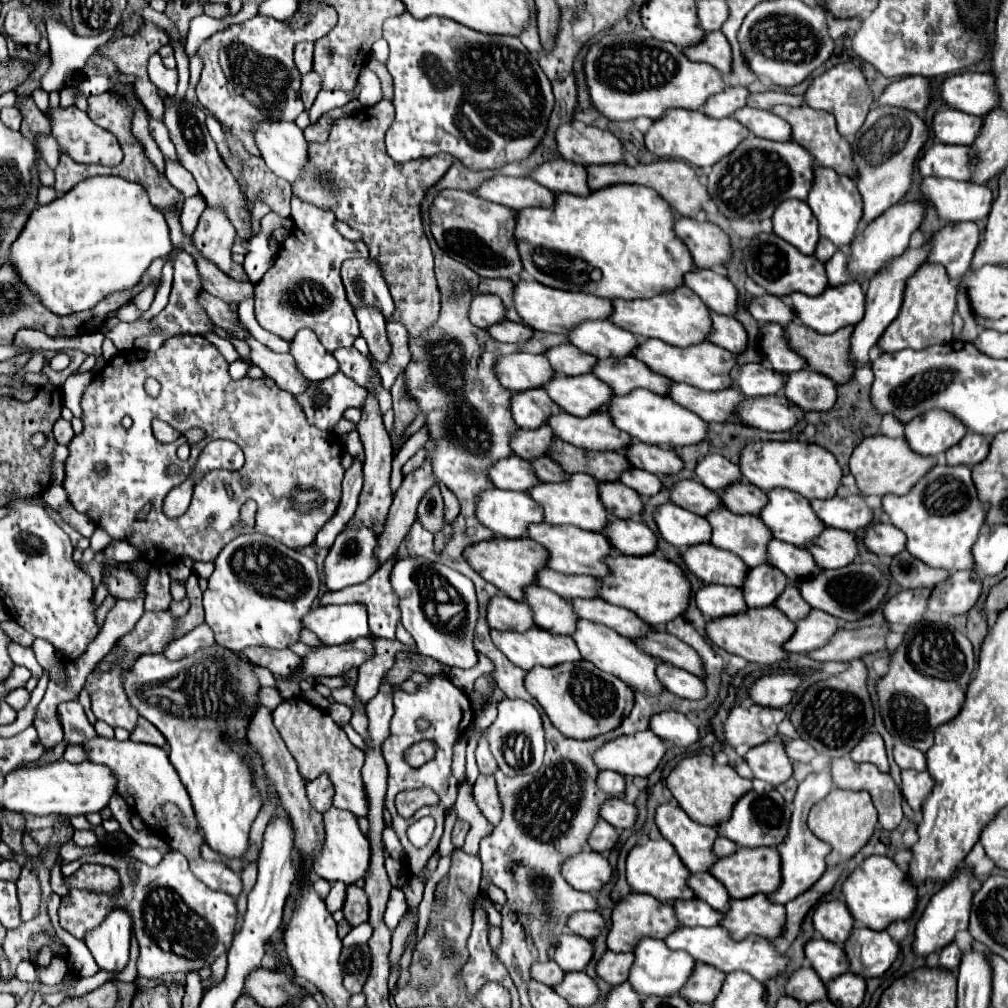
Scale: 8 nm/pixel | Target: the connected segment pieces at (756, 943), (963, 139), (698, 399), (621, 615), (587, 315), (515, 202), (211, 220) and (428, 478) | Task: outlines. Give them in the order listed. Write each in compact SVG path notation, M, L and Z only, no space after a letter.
M681 926L675 932L671 932L663 942L667 944L667 948L685 950L695 960L699 960L703 964L709 964L709 966L725 972L725 974L741 970L741 972L751 974L759 982L765 982L765 980L777 976L787 966L787 958L777 954L775 948L769 944L769 940L765 940L761 936L747 936L743 940L735 942L719 926L711 926L711 928L683 928Z
M941 108L931 122L933 134L939 142L943 144L955 144L955 146L969 146L971 140L979 134L981 128L981 118L971 116L959 110L951 108Z
M673 382L669 384L667 396L681 404L683 408L695 412L705 422L725 422L733 416L735 406L743 400L743 394L739 390L727 388L719 392L707 392L699 390L685 382Z
M573 598L571 606L573 606L577 618L585 618L585 620L603 624L607 628L613 628L615 632L619 632L621 636L627 636L627 638L639 638L651 630L651 626L645 624L643 620L639 620L631 610L611 606L609 602L605 602L601 598L591 598L591 600Z
M523 278L513 288L513 304L517 314L527 326L541 332L557 332L557 334L567 334L575 324L583 320L605 320L609 318L613 308L607 298L599 298L587 292L565 292Z
M493 176L491 180L479 184L475 194L483 200L507 206L511 210L553 204L553 192L543 188L541 184L537 184L531 178Z
M207 206L199 218L199 226L193 232L195 246L207 256L215 266L233 280L247 280L243 266L231 260L231 244L237 236L235 226L227 220L227 212L221 206Z
M425 460L421 464L421 468L411 472L411 476L405 476L401 488L397 490L397 494L393 498L383 534L379 536L379 542L375 548L375 558L377 558L379 566L399 554L401 544L403 544L411 524L415 522L417 504L423 498L423 492L427 492L427 488L431 488L433 482L435 482L435 478L433 478L429 460Z

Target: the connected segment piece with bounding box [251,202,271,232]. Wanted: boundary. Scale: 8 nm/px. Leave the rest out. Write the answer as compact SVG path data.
M255 202L253 204L253 208L251 208L251 218L253 218L253 230L255 232L259 232L259 222L261 222L261 218L265 216L265 214L269 214L271 210L267 208L267 204L263 204L263 202Z

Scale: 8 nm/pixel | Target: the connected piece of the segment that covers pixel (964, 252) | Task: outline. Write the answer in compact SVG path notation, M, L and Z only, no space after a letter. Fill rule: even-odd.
M975 222L949 224L929 238L929 264L943 264L951 280L959 280L971 266L973 250L979 244L979 226Z

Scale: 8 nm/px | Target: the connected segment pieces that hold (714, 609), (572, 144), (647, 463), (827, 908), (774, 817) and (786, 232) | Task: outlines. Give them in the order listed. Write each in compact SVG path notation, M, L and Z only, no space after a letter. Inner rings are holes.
M705 584L695 592L695 604L705 616L705 620L713 620L727 614L739 614L747 610L743 594L735 586Z
M573 122L561 124L555 130L557 150L565 160L587 164L615 164L623 162L623 146L617 136L595 126L577 130Z
M631 442L625 448L625 458L633 468L641 468L657 476L677 474L683 468L683 462L673 450L665 450L661 446L643 444L643 442Z
M823 900L813 908L813 928L829 942L843 944L853 928L853 918L841 900Z
M751 790L751 792L743 794L737 800L737 804L733 806L733 812L731 812L729 820L721 822L717 826L717 832L721 836L733 840L737 846L749 846L749 848L777 846L779 840L783 840L787 836L789 818L791 818L791 810L787 808L783 796L777 790L761 792L761 794L757 790Z
M783 200L773 214L773 232L803 254L813 254L819 232L817 220L803 200Z

